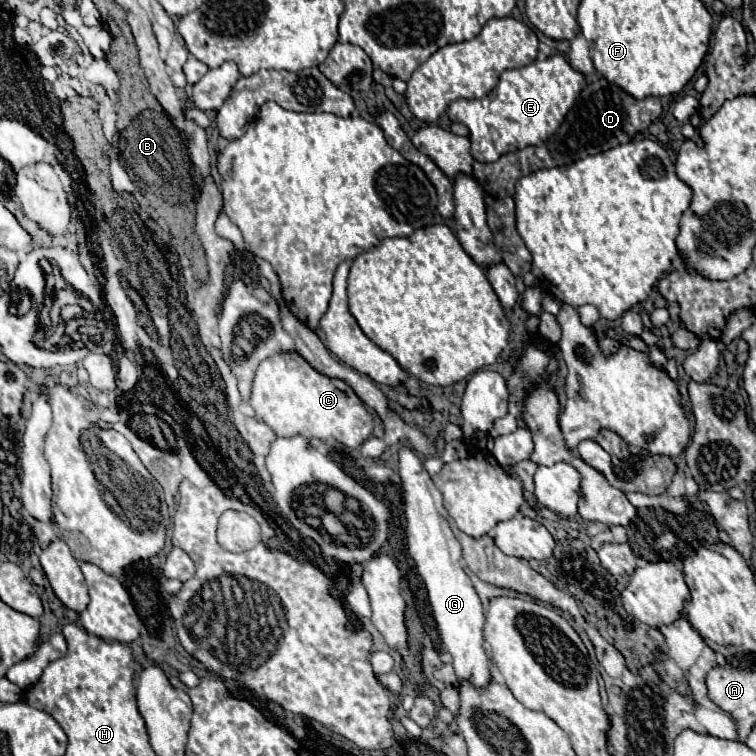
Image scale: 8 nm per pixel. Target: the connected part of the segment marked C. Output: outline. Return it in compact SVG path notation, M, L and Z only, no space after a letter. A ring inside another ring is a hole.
M280 352L260 362L254 376L250 406L280 438L334 438L348 448L358 448L374 430L374 418L354 390L346 382L314 370L298 352Z

